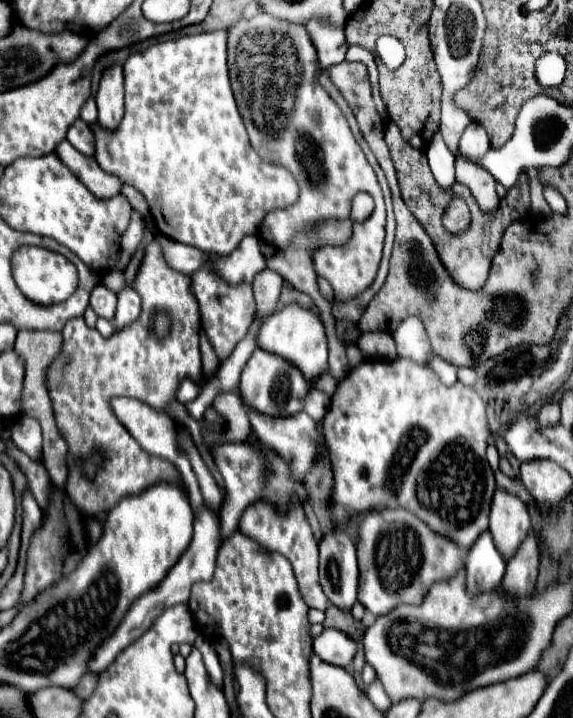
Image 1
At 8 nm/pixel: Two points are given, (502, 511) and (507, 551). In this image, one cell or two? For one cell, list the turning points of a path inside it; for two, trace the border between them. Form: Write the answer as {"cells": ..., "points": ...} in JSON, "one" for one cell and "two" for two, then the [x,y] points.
{"cells":"one","points":[[504,531]]}

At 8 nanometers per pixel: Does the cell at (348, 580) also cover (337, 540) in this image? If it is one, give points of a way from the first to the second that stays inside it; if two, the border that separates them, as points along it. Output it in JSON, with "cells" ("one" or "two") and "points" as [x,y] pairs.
{"cells":"one","points":[[346,556]]}

